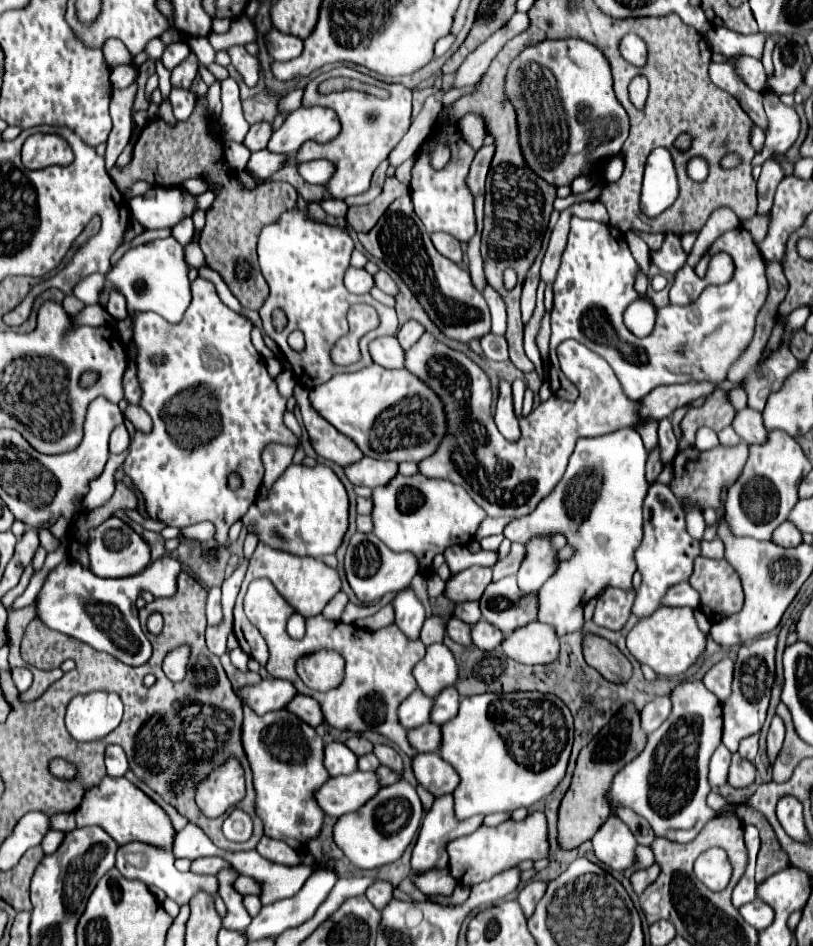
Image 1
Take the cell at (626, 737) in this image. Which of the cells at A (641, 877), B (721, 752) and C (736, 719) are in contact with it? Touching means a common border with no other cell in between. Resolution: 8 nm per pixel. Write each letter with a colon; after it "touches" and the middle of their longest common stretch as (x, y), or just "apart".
A: apart
B: apart
C: apart

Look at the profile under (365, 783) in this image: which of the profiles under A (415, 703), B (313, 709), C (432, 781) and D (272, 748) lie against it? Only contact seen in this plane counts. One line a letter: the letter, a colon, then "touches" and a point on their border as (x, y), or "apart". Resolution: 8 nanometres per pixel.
A: apart
B: apart
C: apart
D: touches (316, 796)

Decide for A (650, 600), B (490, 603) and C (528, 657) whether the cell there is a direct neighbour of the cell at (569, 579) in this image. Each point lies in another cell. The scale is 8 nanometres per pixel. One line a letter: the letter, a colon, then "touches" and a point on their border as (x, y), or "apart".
A: touches (642, 528)
B: touches (538, 606)
C: touches (551, 625)

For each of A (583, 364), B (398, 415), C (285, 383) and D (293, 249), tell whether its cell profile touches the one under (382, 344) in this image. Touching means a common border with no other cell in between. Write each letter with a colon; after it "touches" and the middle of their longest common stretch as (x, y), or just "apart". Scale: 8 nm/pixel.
A: touches (405, 358)
B: touches (387, 367)
C: apart
D: touches (376, 339)

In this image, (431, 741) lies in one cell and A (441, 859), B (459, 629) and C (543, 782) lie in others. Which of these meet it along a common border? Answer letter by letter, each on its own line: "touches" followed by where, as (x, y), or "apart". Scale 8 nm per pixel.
A: apart
B: apart
C: touches (441, 738)

